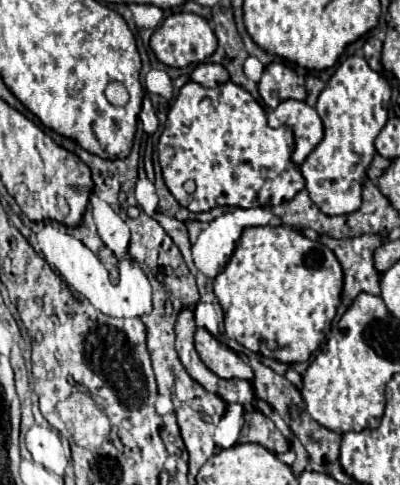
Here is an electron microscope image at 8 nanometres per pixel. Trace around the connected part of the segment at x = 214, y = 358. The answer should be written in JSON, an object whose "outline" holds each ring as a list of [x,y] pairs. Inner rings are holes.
{"outline":[[[195,329],[195,349],[199,359],[221,379],[251,379],[253,371],[247,363],[243,363],[235,351],[225,349],[207,329]]]}

